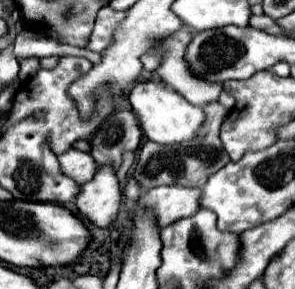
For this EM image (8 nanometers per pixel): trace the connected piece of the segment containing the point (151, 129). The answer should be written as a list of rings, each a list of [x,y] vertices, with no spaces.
[[[156,80],[134,84],[128,100],[130,100],[130,106],[132,106],[134,114],[140,120],[140,128],[146,134],[146,138],[152,140],[152,142],[158,142],[158,144],[188,142],[192,138],[196,138],[196,134],[200,132],[200,128],[206,120],[206,114],[202,112],[202,108],[192,106],[190,102],[186,102],[184,96],[180,96],[172,88],[162,86]]]

